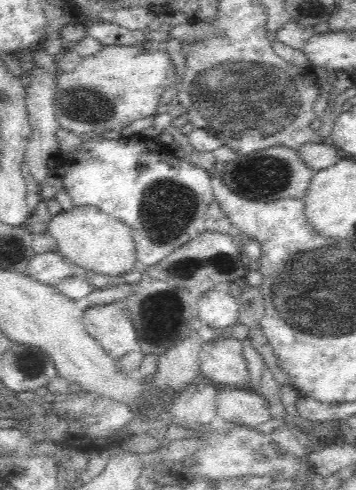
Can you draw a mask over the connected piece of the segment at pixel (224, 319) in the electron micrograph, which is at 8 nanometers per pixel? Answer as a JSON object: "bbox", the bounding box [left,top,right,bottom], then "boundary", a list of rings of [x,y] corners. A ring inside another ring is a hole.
{"bbox":[197,289,243,332],"boundary":[[[210,289],[198,300],[197,318],[218,332],[226,332],[238,323],[237,318],[243,309],[234,293]]]}

